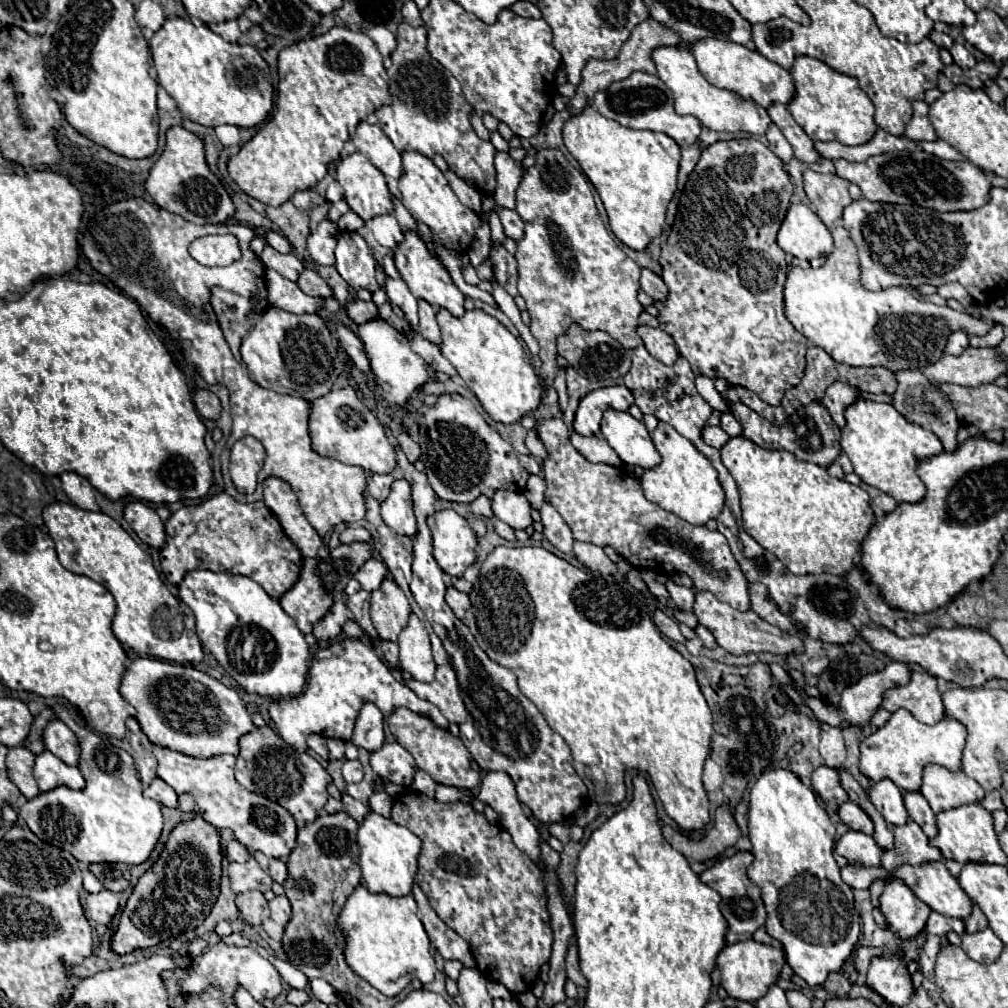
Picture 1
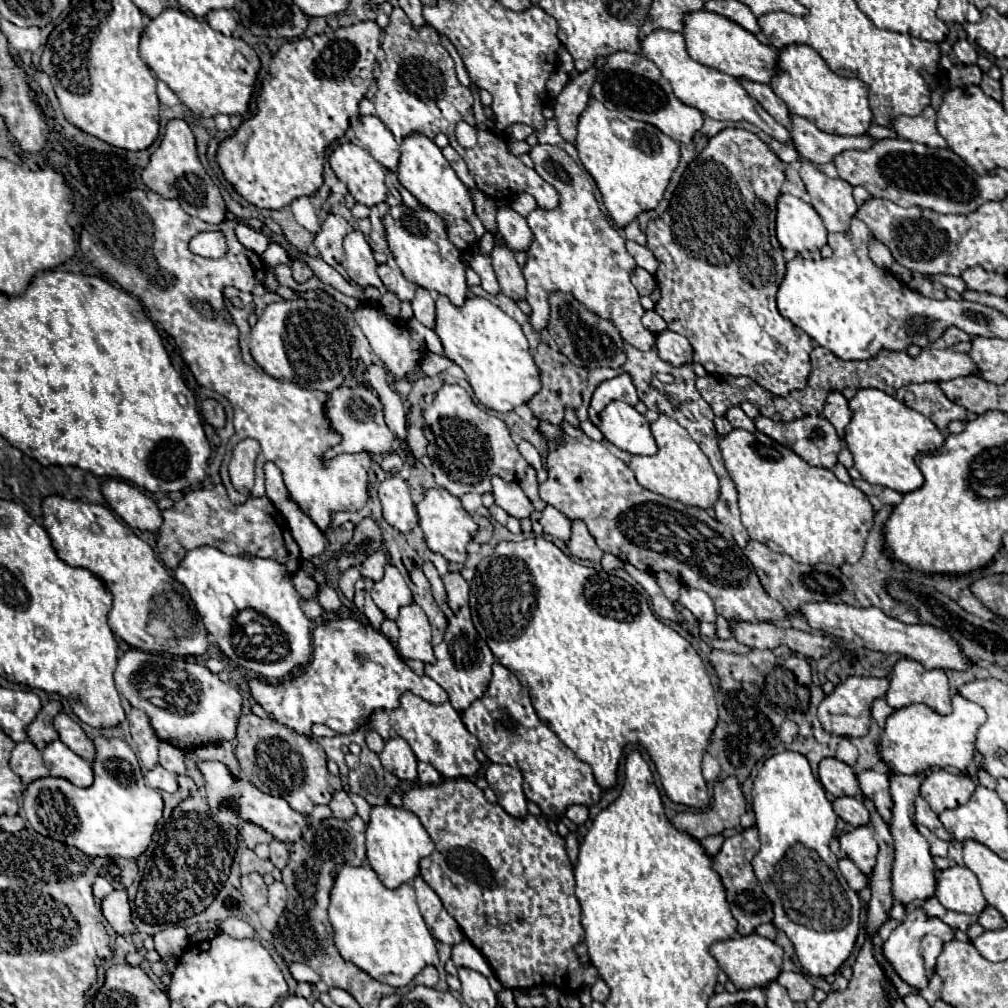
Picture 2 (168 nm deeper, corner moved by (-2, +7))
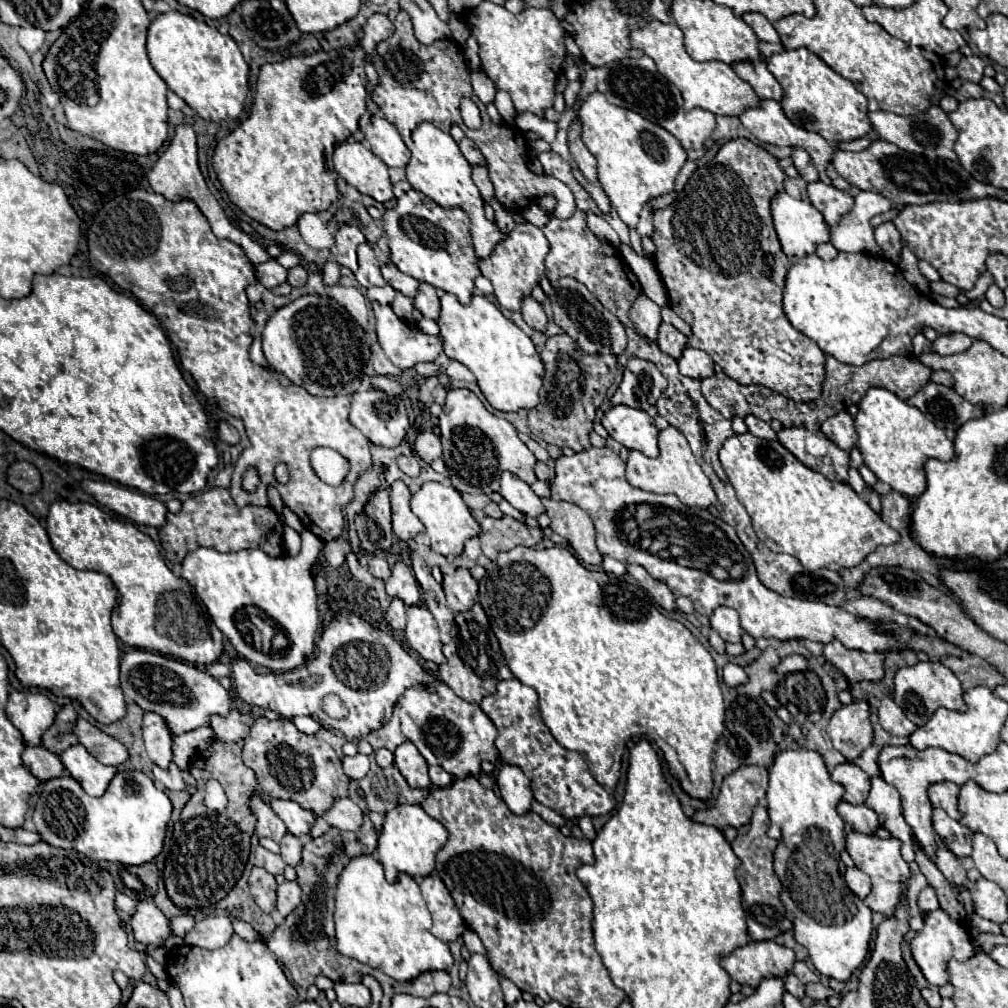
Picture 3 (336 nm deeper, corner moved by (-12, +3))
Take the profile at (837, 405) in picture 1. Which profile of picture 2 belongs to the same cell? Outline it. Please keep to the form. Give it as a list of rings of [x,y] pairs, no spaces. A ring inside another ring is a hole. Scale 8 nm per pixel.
[[[831,392],[827,396],[827,402],[825,402],[825,408],[823,408],[821,416],[825,420],[829,420],[835,426],[839,438],[843,438],[843,430],[845,430],[847,424],[850,422],[852,412],[849,406],[847,406],[845,396],[841,392]]]

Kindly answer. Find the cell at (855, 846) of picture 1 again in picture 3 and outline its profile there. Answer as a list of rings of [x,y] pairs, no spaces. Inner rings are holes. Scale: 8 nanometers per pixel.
[[[851,832],[847,834],[847,852],[851,854],[855,866],[859,870],[863,870],[865,874],[869,874],[871,878],[871,894],[863,900],[871,910],[881,912],[883,916],[891,916],[895,912],[897,906],[897,898],[901,894],[903,882],[909,878],[909,866],[905,864],[903,856],[901,856],[901,844],[895,838],[879,838],[879,836],[867,836],[867,834],[859,834],[859,832]]]

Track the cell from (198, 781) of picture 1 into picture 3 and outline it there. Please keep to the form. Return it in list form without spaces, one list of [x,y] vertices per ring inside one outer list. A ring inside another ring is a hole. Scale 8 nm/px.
[[[273,798],[269,802],[269,806],[273,808],[273,812],[285,822],[287,830],[295,836],[307,836],[313,822],[315,822],[315,814],[309,810],[303,810],[297,802],[291,800],[277,800]]]

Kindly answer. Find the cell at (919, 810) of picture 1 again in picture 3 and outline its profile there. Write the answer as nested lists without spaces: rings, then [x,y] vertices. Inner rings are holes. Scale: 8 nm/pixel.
[[[933,808],[933,828],[935,832],[945,840],[947,848],[955,856],[969,856],[971,854],[971,838],[973,832],[959,824],[957,820],[951,820],[943,808]]]

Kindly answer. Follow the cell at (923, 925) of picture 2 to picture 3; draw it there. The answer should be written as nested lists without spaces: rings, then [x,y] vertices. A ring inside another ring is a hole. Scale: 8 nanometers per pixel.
[[[943,910],[927,912],[923,922],[925,922],[925,928],[921,932],[917,932],[911,940],[911,954],[913,954],[913,960],[917,962],[917,966],[921,968],[923,976],[927,978],[927,982],[933,986],[943,986],[949,980],[949,972],[947,972],[947,962],[951,958],[949,952],[965,952],[965,960],[967,960],[975,954],[975,950],[971,946],[969,932],[961,924],[951,922],[951,918]]]

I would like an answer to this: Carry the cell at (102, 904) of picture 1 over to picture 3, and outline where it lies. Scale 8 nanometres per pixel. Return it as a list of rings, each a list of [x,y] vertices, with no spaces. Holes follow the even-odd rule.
[[[141,900],[137,904],[137,908],[131,914],[131,920],[129,922],[131,922],[131,928],[133,928],[135,940],[141,942],[141,944],[163,946],[165,938],[171,936],[169,920],[149,900]]]

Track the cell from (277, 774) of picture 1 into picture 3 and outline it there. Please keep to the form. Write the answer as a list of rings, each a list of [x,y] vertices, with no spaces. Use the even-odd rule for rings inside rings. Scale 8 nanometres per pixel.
[[[257,718],[249,736],[245,738],[243,762],[255,772],[261,790],[265,790],[271,798],[293,800],[317,816],[323,816],[337,798],[347,796],[351,782],[343,772],[335,750],[319,738],[299,732],[297,726],[287,718],[279,718],[275,722]]]

